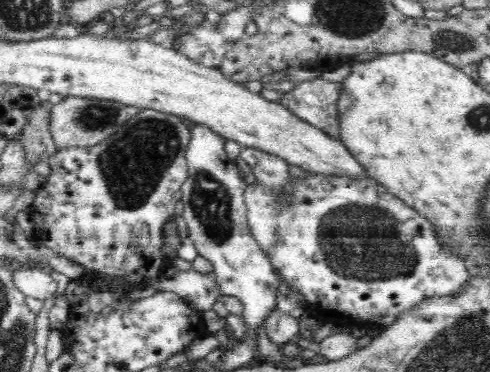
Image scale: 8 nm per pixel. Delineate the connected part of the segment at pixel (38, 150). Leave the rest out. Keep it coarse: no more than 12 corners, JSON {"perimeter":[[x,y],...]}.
{"perimeter":[[50,102],[40,105],[22,129],[30,168],[57,151],[49,128]]}

